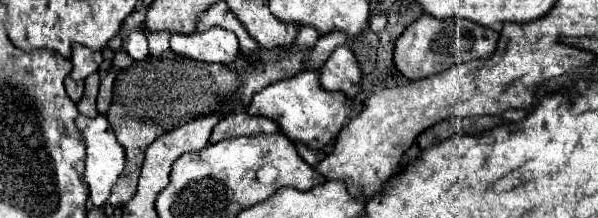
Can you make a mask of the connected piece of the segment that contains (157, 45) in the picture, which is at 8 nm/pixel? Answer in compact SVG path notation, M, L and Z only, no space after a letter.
M148 33L148 51L152 57L156 57L156 53L164 53L168 51L168 39L170 33Z

